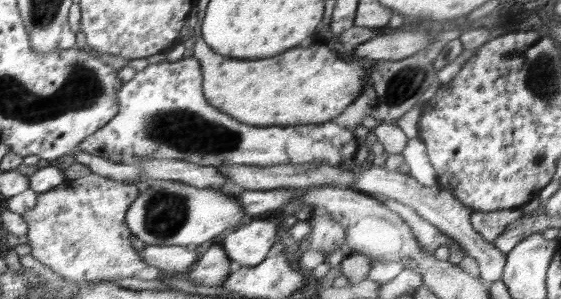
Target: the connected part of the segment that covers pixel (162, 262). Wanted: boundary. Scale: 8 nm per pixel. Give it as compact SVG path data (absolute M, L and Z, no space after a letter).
M146 245L141 250L141 257L150 266L171 273L184 273L196 262L195 251L183 246Z

